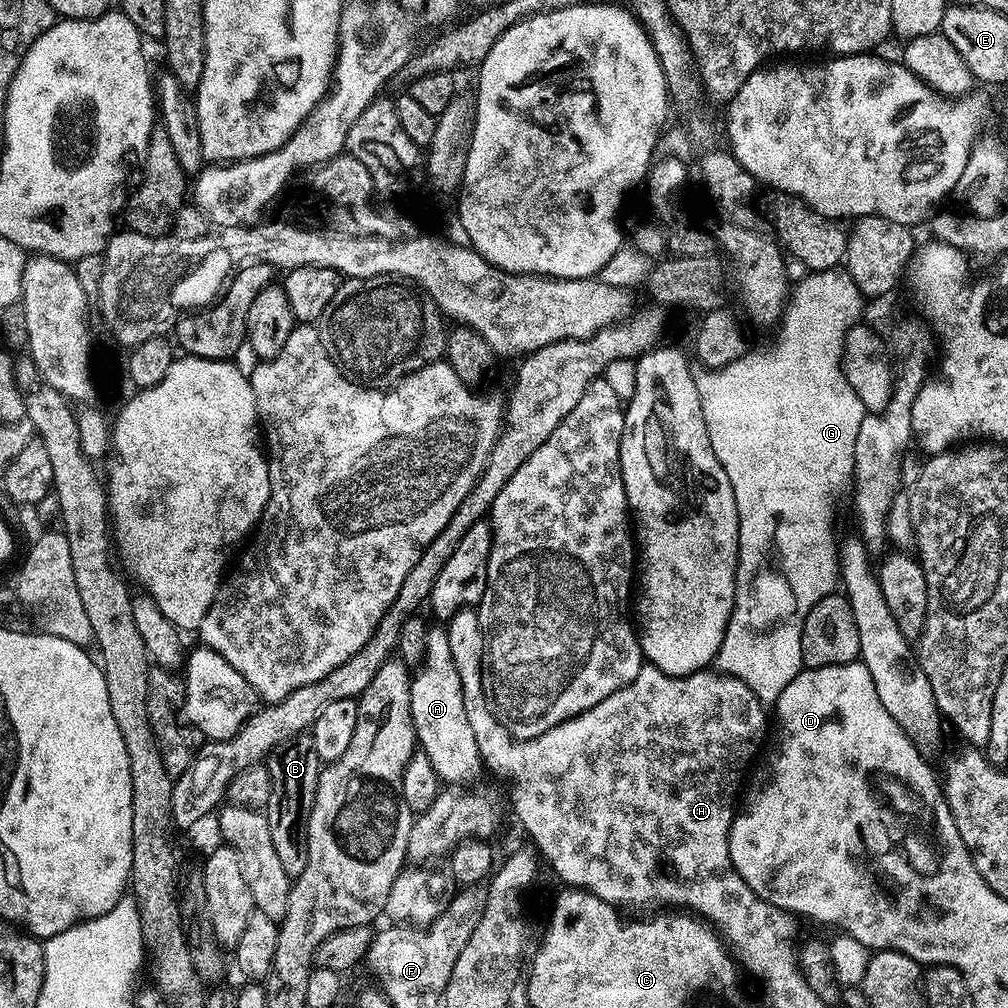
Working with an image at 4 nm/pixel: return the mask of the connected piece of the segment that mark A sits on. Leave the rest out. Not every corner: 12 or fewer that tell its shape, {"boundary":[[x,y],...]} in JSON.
{"boundary":[[443,627],[412,676],[419,751],[441,781],[482,773]]}

